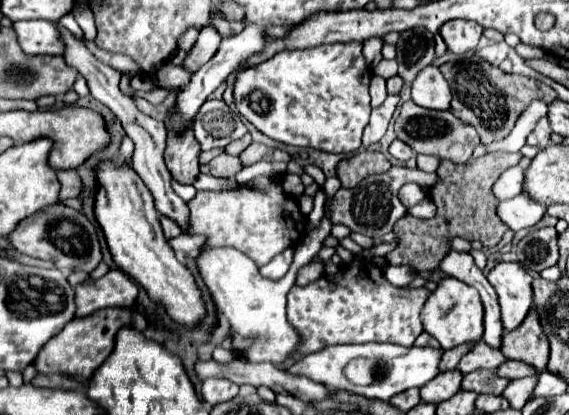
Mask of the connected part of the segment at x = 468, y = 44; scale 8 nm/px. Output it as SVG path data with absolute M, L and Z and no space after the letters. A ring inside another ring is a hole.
M449 20L441 26L439 34L443 36L447 50L453 54L467 54L473 52L483 28L473 20Z

